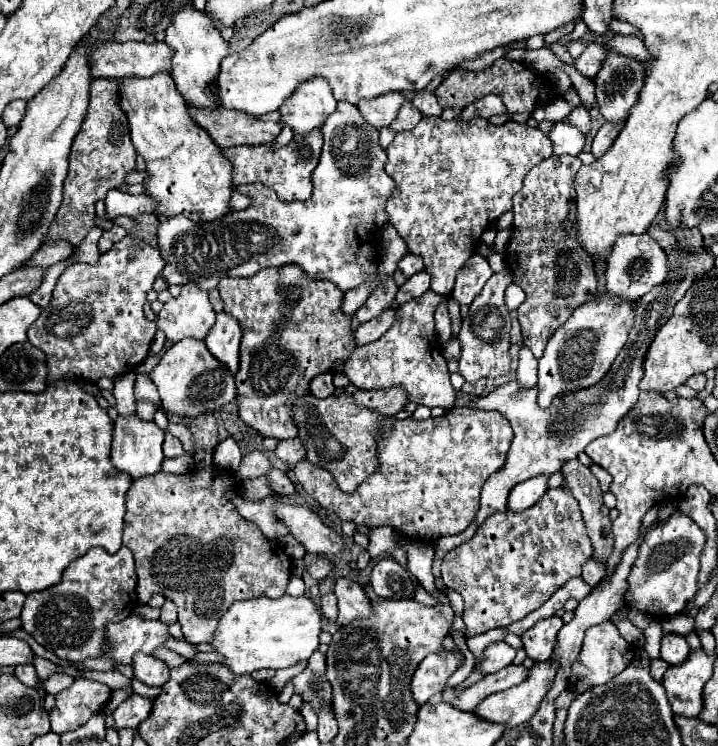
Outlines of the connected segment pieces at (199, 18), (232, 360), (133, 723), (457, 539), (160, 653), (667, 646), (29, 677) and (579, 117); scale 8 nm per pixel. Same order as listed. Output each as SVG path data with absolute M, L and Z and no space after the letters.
M186 5L186 9L180 9L166 29L166 43L176 51L172 63L172 79L186 105L200 109L218 109L220 105L216 97L208 95L206 91L216 85L220 63L228 55L228 41L222 39L222 35L210 25L210 19L204 13L196 11L192 5Z
M224 311L218 313L214 329L210 329L208 337L206 337L206 347L208 351L232 373L236 375L238 371L238 347L240 347L240 325L232 321L230 315L226 315Z
M134 693L124 703L120 703L118 709L114 711L116 729L124 729L124 727L136 729L150 715L152 701L154 699L150 699L150 697L142 697L142 695L136 695Z
M472 522L464 532L458 535L445 536L438 539L434 547L435 558L432 565L432 573L435 578L439 578L441 575L440 566L444 555L446 555L448 551L458 547L458 545L461 545L464 541L471 539L476 533L476 530L477 525L475 524L475 522Z
M160 648L152 653L155 657L163 660L170 669L181 666L186 659L167 648Z
M664 633L662 637L662 647L660 647L660 657L670 663L670 665L680 665L682 661L686 661L690 653L690 647L686 643L686 639L682 635L674 635L674 633Z
M18 665L18 667L14 667L14 675L16 675L24 685L36 687L36 683L38 683L38 677L36 677L36 671L34 671L32 665Z
M584 105L576 107L568 117L566 117L568 123L576 126L583 134L590 133L590 115L588 115L588 109Z

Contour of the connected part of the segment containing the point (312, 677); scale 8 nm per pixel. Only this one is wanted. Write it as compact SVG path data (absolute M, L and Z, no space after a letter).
M314 651L306 669L290 679L294 693L312 705L318 713L322 707L332 707L332 687L326 679L326 657Z

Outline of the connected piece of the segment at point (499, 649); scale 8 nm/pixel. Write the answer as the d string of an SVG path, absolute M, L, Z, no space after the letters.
M498 641L498 643L490 643L484 653L480 655L480 661L476 661L476 669L480 669L482 675L490 675L500 671L502 667L510 665L512 659L516 655L516 649L512 649L508 643Z

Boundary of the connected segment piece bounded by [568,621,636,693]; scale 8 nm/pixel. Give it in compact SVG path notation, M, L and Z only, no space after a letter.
M608 621L590 627L584 635L582 651L580 651L576 663L572 665L572 675L568 681L570 689L576 693L582 693L594 685L602 685L602 683L610 681L614 675L618 675L618 673L622 673L622 669L626 669L626 665L634 659L634 653L636 653L634 645L624 641L622 635L618 633L618 629L608 629Z

